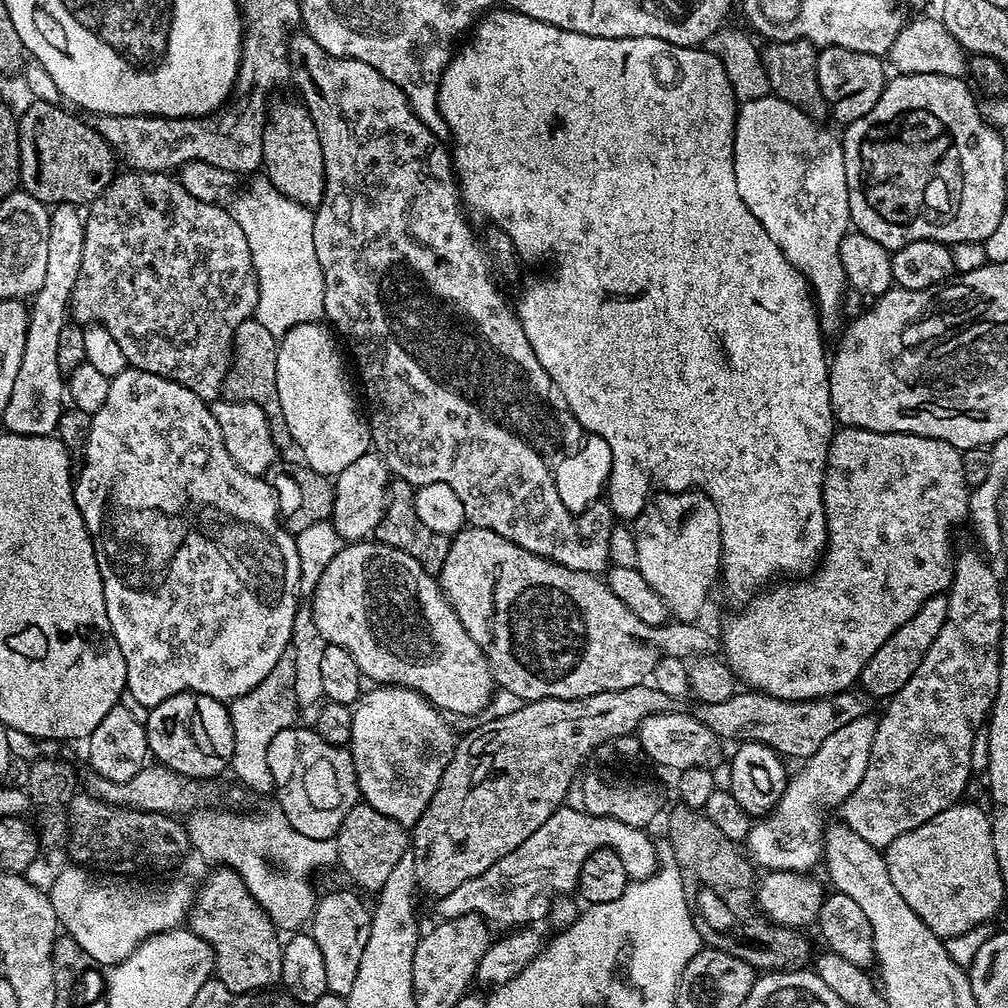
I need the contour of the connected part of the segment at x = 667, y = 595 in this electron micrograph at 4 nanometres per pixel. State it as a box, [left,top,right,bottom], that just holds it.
[634,490,722,622]

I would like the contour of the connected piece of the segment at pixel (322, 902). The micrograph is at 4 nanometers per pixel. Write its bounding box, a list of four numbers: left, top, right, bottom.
[310,892,372,998]

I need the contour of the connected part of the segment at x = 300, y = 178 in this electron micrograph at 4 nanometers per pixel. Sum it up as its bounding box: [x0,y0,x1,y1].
[262,98,324,209]

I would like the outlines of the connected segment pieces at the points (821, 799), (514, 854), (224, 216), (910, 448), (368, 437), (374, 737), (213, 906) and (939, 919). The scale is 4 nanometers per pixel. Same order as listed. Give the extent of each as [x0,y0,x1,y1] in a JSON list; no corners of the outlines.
[[746,714,879,872],[435,806,656,930],[70,171,257,402],[722,428,970,700],[278,323,372,478],[350,686,457,829],[187,866,282,992],[882,802,1006,938]]

